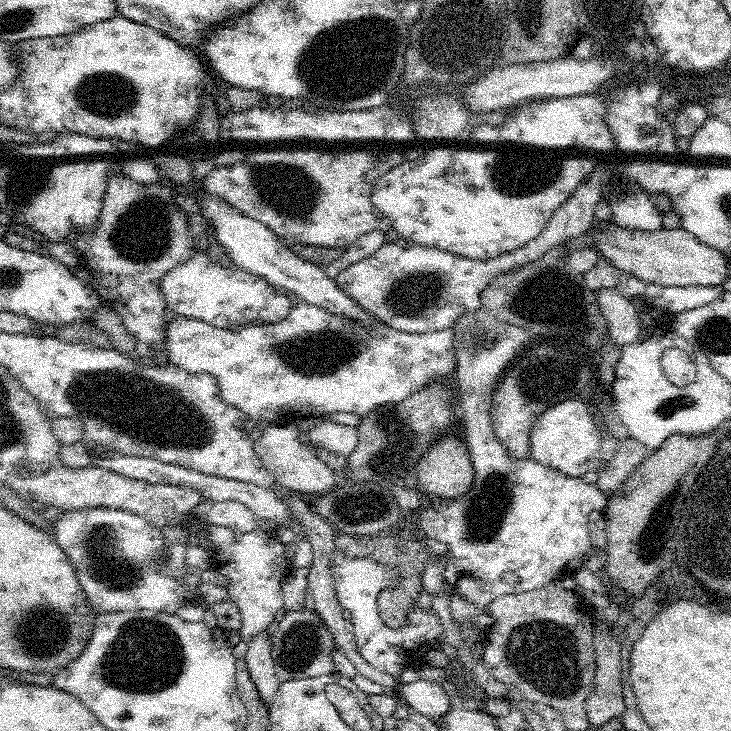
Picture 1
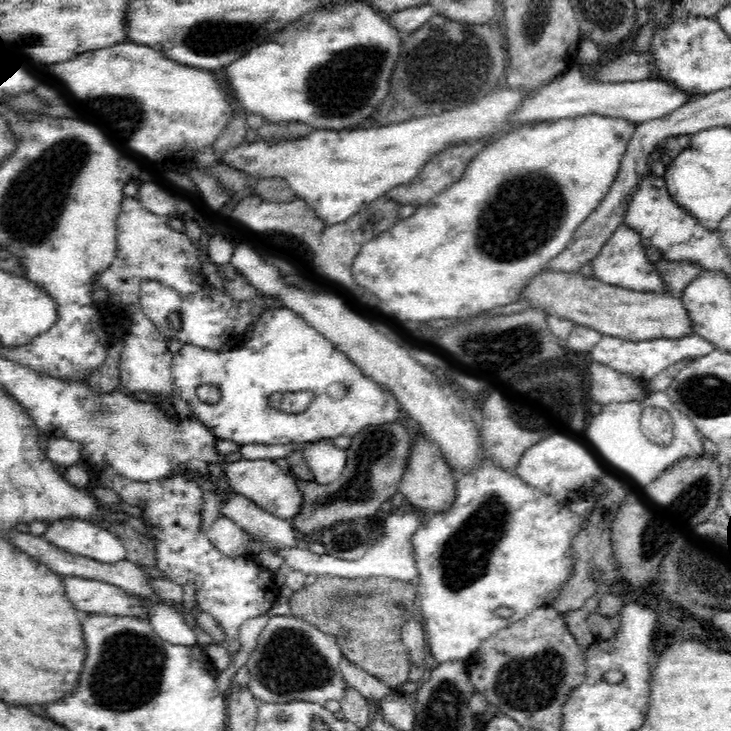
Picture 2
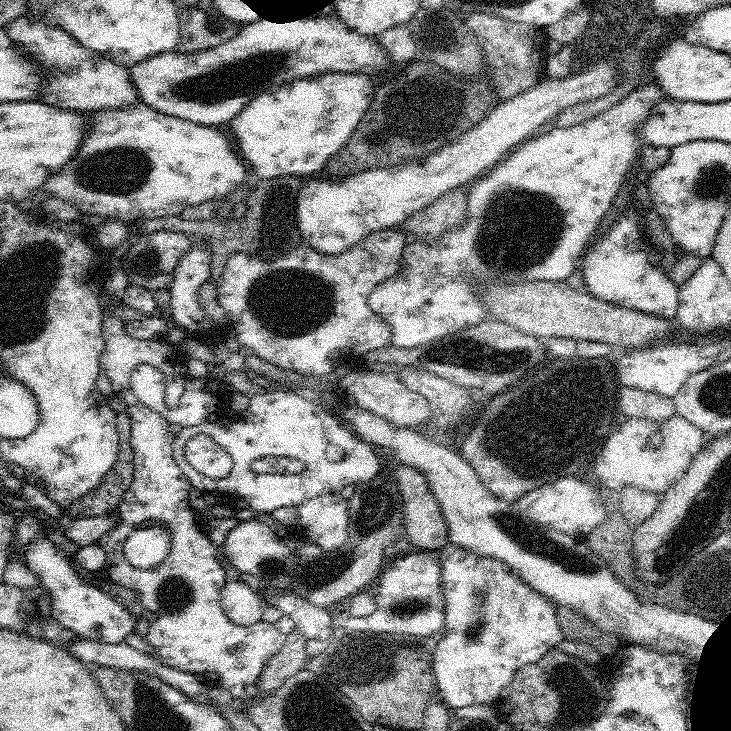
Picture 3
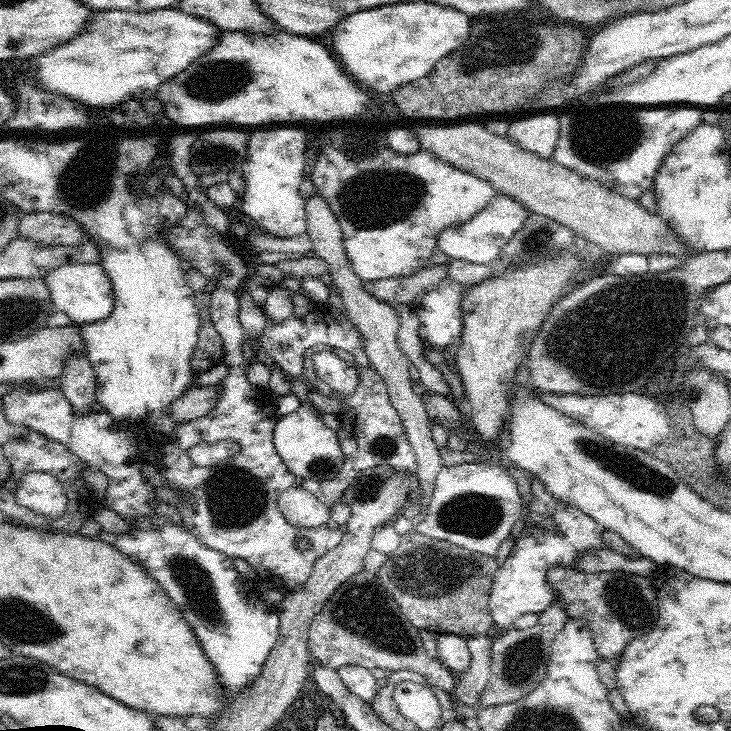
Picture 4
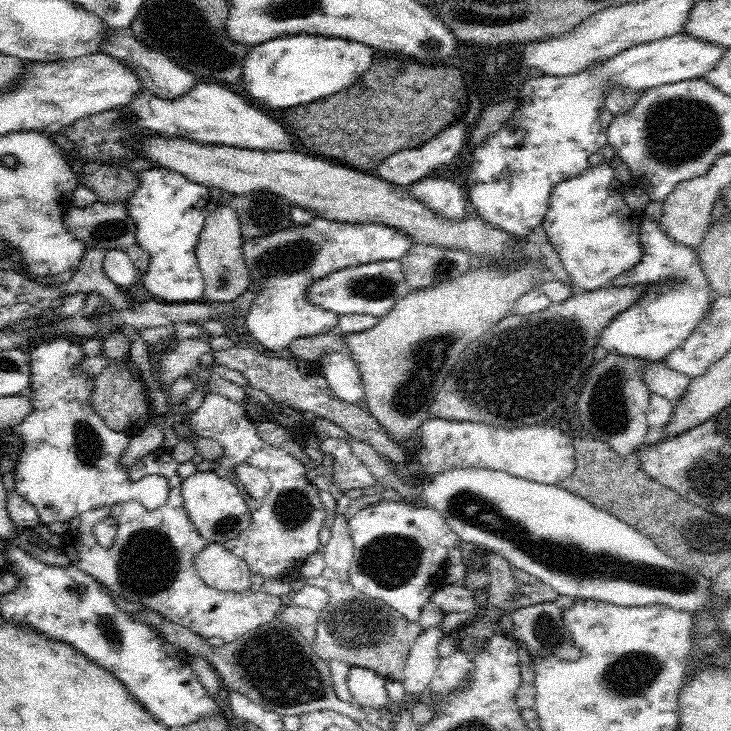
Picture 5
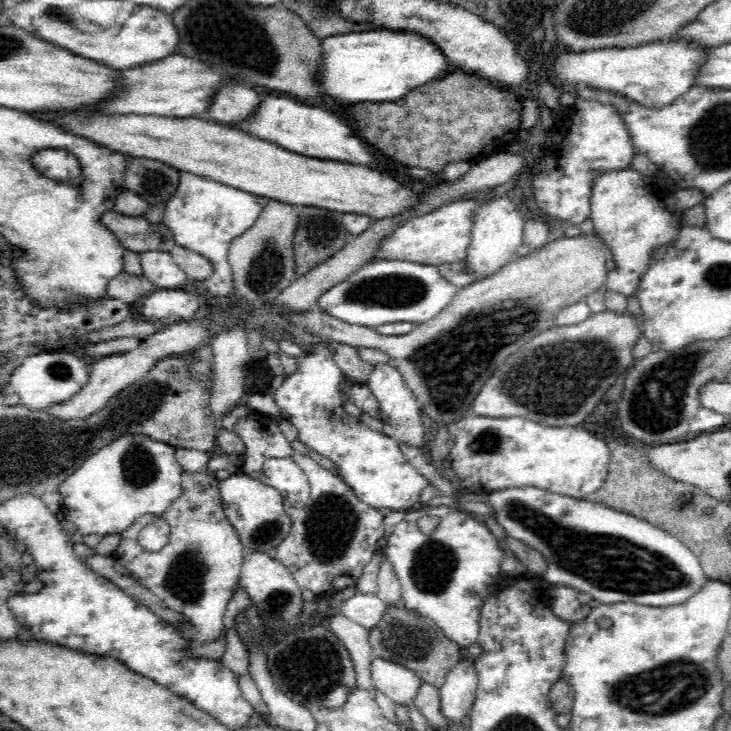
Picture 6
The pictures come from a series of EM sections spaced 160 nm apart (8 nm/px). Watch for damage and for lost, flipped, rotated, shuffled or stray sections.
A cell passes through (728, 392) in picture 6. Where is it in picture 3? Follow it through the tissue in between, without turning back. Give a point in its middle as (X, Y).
(634, 404)

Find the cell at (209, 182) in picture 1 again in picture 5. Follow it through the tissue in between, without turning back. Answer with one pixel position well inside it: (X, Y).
(285, 264)

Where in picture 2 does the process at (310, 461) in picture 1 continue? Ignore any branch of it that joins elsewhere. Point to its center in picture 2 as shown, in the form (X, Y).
(262, 483)

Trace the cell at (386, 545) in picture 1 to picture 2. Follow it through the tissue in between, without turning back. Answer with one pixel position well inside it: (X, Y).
(366, 617)

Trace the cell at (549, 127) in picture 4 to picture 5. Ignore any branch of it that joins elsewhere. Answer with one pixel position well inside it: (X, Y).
(448, 201)

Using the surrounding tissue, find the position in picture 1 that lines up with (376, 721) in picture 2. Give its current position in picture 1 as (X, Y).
(395, 692)

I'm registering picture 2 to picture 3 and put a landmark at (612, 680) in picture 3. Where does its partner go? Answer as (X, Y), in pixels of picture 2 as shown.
(593, 639)

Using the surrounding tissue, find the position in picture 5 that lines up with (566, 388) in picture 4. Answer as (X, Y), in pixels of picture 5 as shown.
(475, 429)

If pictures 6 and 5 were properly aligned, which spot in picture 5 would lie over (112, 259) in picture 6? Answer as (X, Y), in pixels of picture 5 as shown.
(65, 257)

